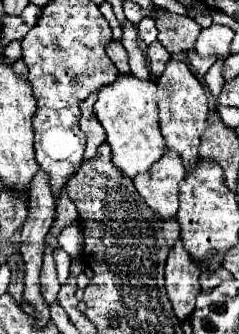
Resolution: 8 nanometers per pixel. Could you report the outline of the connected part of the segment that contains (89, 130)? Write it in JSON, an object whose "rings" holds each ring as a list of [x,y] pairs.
{"rings":[[[92,93],[92,97],[88,97],[82,105],[80,105],[80,111],[82,111],[82,117],[80,117],[80,129],[86,133],[86,139],[88,139],[88,145],[86,145],[86,153],[84,157],[86,159],[92,159],[98,151],[98,147],[106,141],[106,133],[104,133],[104,127],[100,125],[100,121],[96,119],[94,115],[94,103],[96,103],[96,93]]]}

